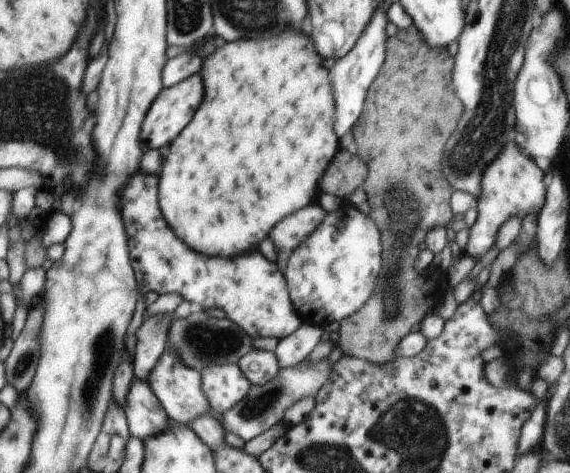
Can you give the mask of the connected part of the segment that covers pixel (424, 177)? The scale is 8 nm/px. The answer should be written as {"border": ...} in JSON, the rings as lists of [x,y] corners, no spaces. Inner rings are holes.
{"border":[[[413,25],[408,27],[402,27],[398,29],[396,35],[391,38],[387,38],[385,41],[385,58],[376,74],[376,77],[372,80],[372,83],[368,86],[363,101],[363,110],[359,115],[359,118],[354,122],[351,127],[353,140],[355,143],[356,153],[366,159],[366,163],[369,164],[369,174],[367,175],[366,181],[362,184],[362,189],[368,196],[368,201],[372,206],[370,217],[377,221],[378,227],[381,229],[381,240],[382,240],[382,259],[384,265],[381,267],[380,277],[376,279],[376,285],[374,286],[373,293],[370,295],[368,301],[356,314],[349,315],[348,318],[338,322],[338,339],[336,341],[337,353],[344,354],[353,358],[365,359],[374,362],[375,364],[386,363],[390,358],[394,357],[394,348],[397,343],[401,341],[400,337],[406,335],[412,329],[414,323],[418,323],[424,317],[426,313],[430,313],[440,303],[448,292],[448,283],[446,280],[444,270],[434,266],[430,263],[423,271],[418,271],[418,255],[422,255],[422,251],[426,251],[426,235],[429,231],[436,226],[450,226],[452,219],[452,209],[450,209],[450,197],[454,193],[454,188],[451,187],[449,181],[445,178],[442,171],[443,151],[446,145],[444,141],[450,139],[450,133],[455,130],[458,120],[463,112],[462,102],[456,97],[455,91],[453,90],[453,69],[454,69],[454,58],[450,57],[450,51],[446,50],[446,46],[441,48],[431,48],[427,46],[427,43],[423,40],[421,33],[417,30],[417,27]]]}

